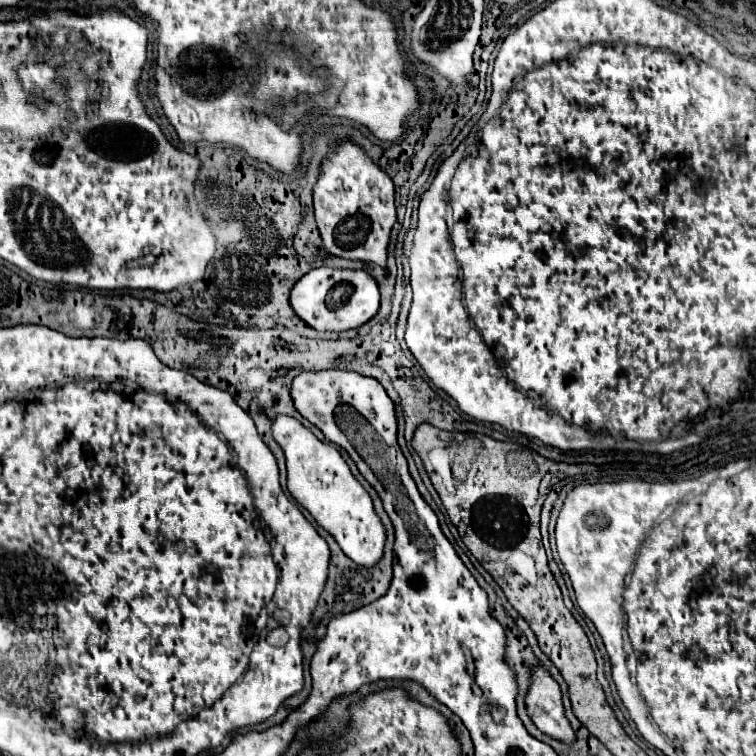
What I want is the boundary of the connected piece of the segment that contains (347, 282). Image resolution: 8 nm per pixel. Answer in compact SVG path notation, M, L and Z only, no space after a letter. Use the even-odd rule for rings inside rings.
M315 268L307 272L291 290L293 312L317 332L343 332L369 322L379 310L379 286L365 270Z

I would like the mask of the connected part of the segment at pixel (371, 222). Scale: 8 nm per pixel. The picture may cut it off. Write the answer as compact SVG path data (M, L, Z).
M345 140L335 146L329 160L325 160L323 172L313 190L315 222L325 252L347 260L385 266L391 228L397 222L393 198L395 188L391 178L379 170L359 146Z

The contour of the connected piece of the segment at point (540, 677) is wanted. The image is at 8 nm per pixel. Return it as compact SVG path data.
M535 666L531 670L531 684L527 690L525 706L527 714L541 732L563 742L575 740L575 732L571 730L563 712L559 684L543 666Z

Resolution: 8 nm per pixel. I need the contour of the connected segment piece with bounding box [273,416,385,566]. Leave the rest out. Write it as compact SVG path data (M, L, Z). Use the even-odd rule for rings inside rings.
M277 416L273 422L273 438L287 458L287 490L309 510L319 526L323 526L341 546L341 550L359 566L371 566L381 560L385 546L385 528L373 510L373 502L365 488L353 478L339 450L317 440L301 422L291 416Z

